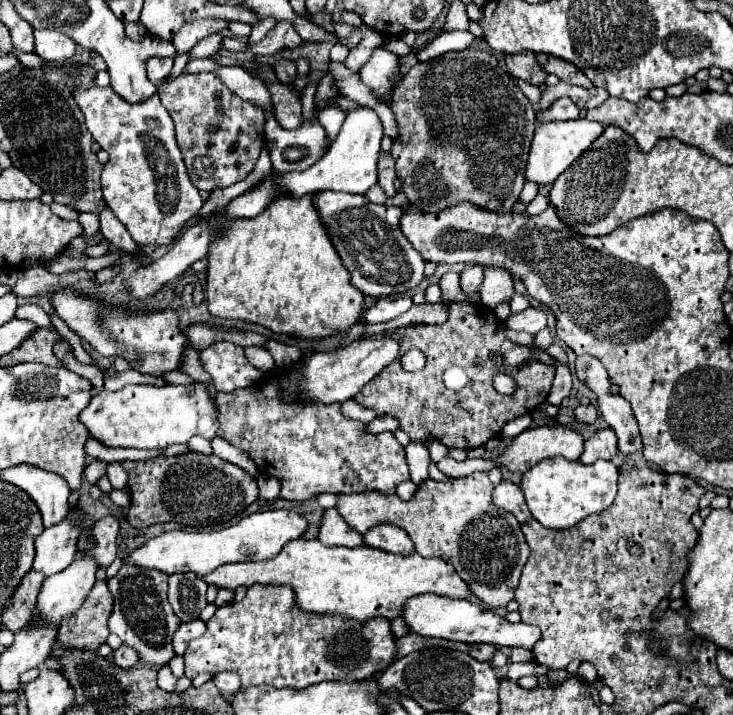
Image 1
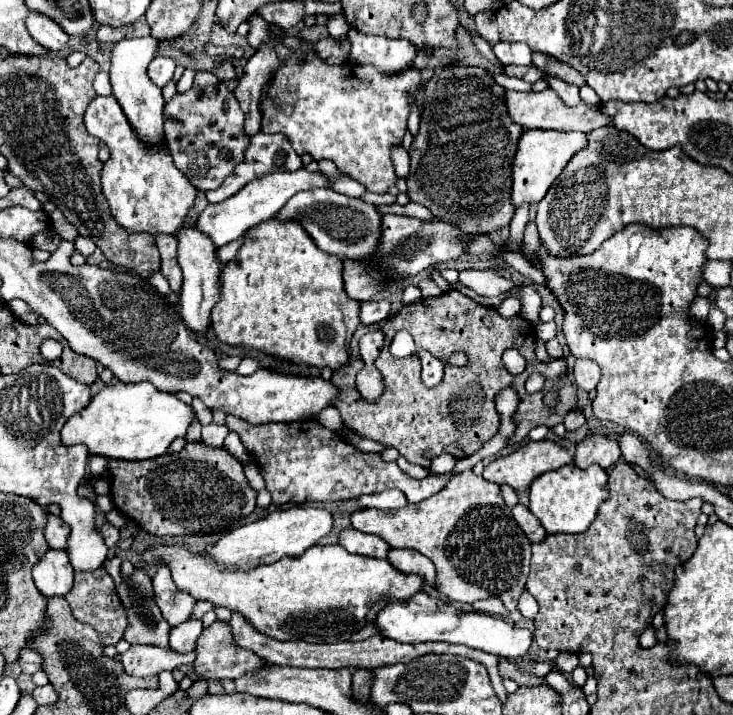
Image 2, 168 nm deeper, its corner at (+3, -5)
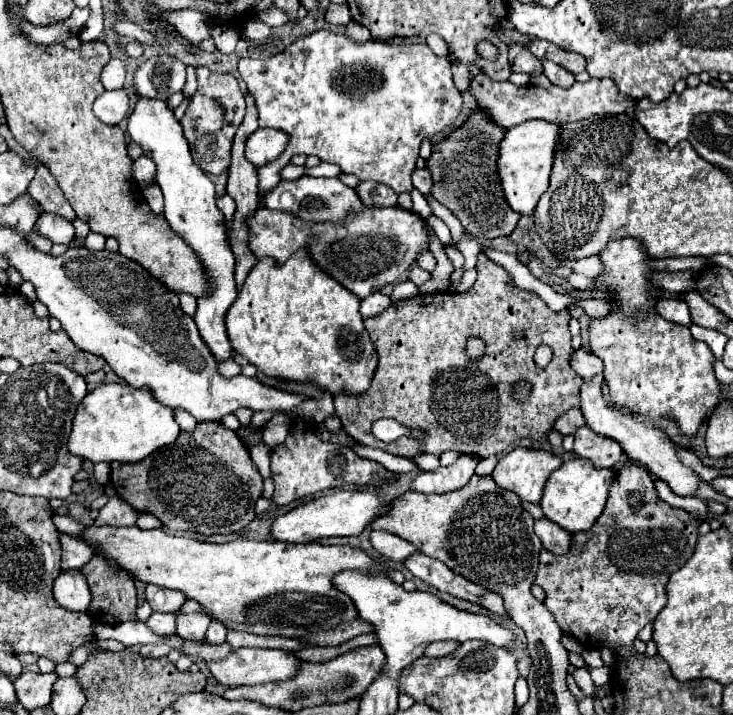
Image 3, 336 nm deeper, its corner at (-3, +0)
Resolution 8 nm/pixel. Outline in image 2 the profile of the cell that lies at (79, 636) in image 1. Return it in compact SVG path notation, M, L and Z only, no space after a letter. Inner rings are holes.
M98 568L94 572L76 572L74 588L68 592L66 600L72 608L74 618L78 618L84 624L94 626L94 630L100 632L104 644L118 644L118 640L122 640L124 630L128 626L128 618L126 618L126 612L124 612L124 606L122 606L118 594L116 594L114 580L104 568Z

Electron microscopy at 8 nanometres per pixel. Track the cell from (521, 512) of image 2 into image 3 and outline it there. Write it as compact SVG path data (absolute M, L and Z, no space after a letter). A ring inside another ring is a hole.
M542 517L534 521L534 531L540 537L544 549L556 553L556 555L564 555L568 551L570 545L570 533L560 529L556 523L552 523L550 519Z

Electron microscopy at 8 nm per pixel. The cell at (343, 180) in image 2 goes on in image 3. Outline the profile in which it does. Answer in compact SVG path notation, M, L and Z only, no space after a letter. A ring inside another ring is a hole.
M320 163L318 167L306 167L306 175L312 175L312 177L340 177L340 173L342 169L330 163Z

